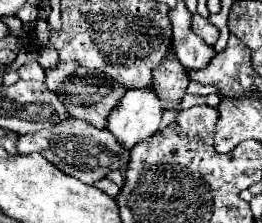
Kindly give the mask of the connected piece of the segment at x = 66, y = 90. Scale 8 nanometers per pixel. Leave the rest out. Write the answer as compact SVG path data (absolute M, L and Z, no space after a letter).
M78 69L58 89L60 101L66 103L66 111L72 113L72 117L96 125L98 129L104 129L106 115L116 107L124 93L124 87L114 89L108 85L98 85L98 73L94 73L92 69Z

